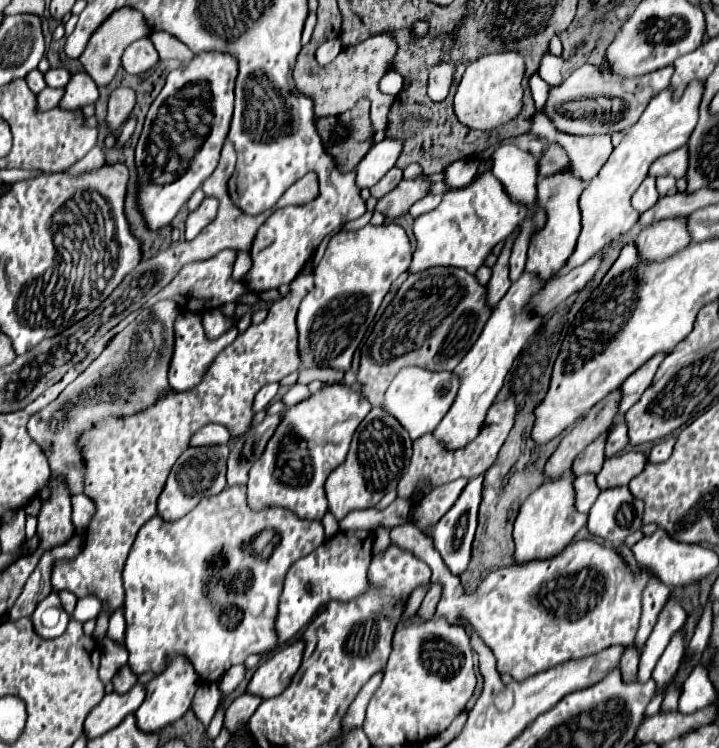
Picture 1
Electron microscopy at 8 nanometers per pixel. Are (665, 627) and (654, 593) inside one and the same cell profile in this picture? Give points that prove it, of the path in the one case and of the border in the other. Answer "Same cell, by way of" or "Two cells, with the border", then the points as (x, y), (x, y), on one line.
Two cells, with the border (641, 653), (646, 640), (650, 637), (656, 622), (658, 622), (660, 610), (664, 608), (666, 600), (671, 595)

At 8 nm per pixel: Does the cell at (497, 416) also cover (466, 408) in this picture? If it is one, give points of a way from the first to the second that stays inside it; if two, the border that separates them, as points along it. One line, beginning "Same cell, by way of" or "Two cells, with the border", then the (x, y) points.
Two cells, with the border (432, 433), (432, 436), (446, 447), (446, 450), (452, 451), (465, 448), (482, 431), (488, 410), (495, 402)

